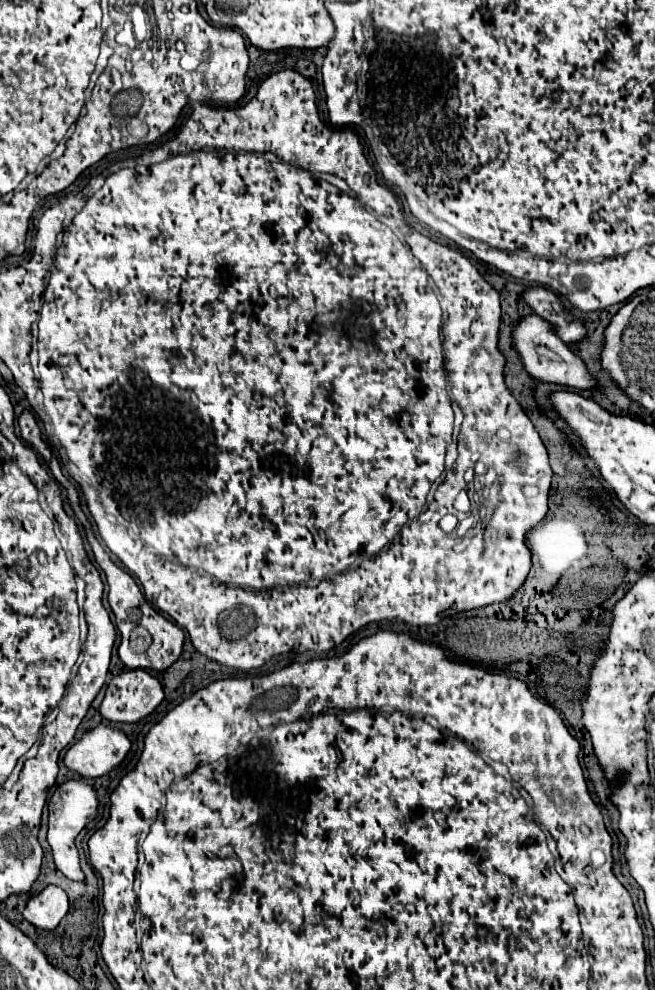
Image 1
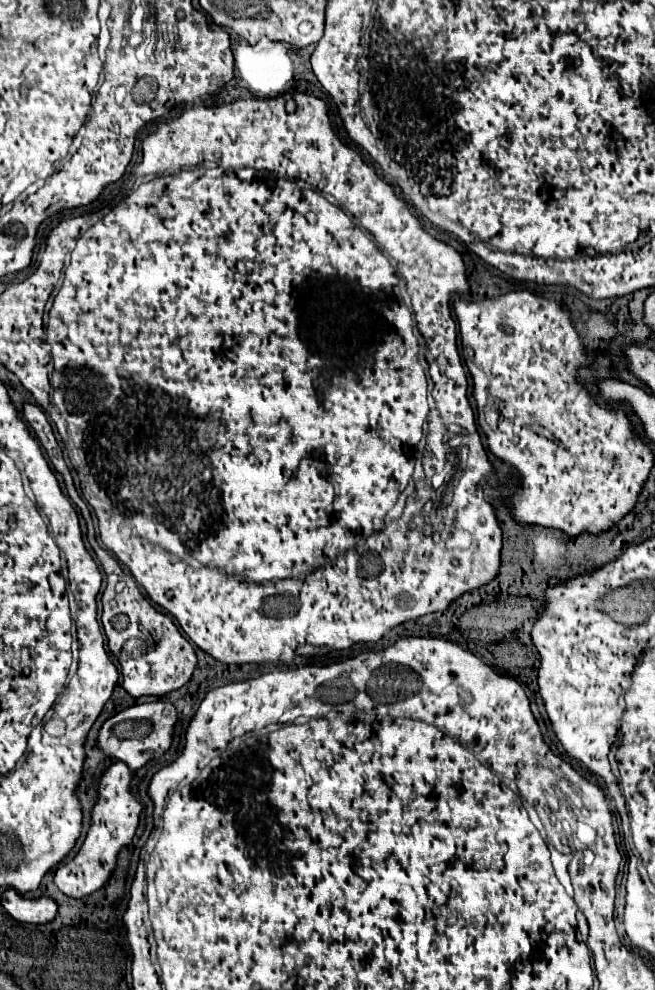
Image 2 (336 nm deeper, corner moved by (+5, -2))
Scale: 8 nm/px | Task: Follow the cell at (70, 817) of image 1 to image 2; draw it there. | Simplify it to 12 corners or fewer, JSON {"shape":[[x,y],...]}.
{"shape":[[115,762],[79,854],[57,866],[55,884],[79,900],[115,872],[141,804],[133,770]]}

